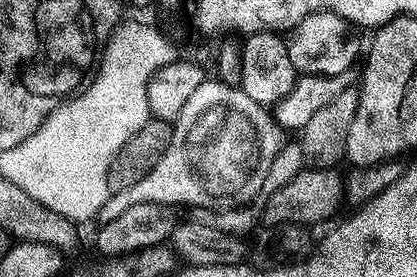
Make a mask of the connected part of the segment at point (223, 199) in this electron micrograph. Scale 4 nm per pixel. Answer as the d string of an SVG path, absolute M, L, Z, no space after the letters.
M219 80L204 81L192 92L173 127L171 143L159 163L130 188L111 194L101 212L103 219L120 216L124 208L145 202L171 208L179 202L187 208L235 210L262 191L264 176L284 144L284 131L267 107L252 100L241 85L229 86Z

